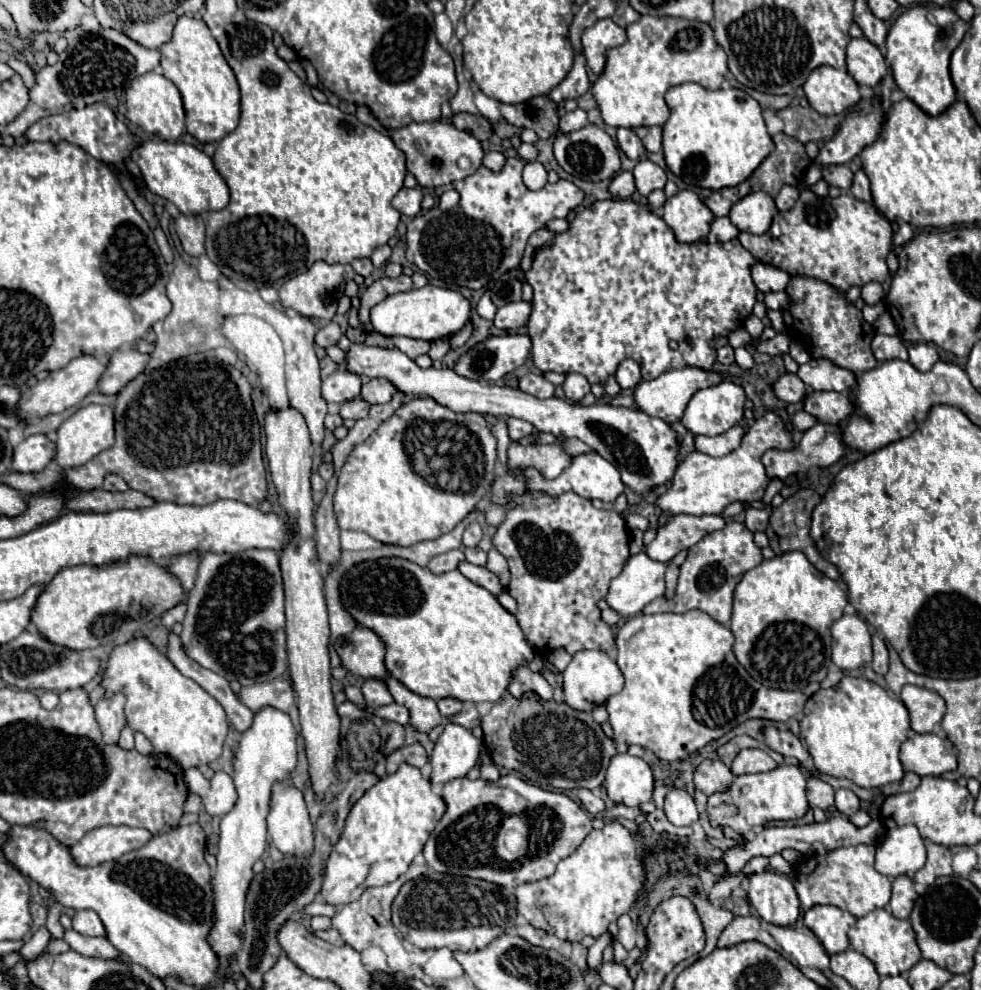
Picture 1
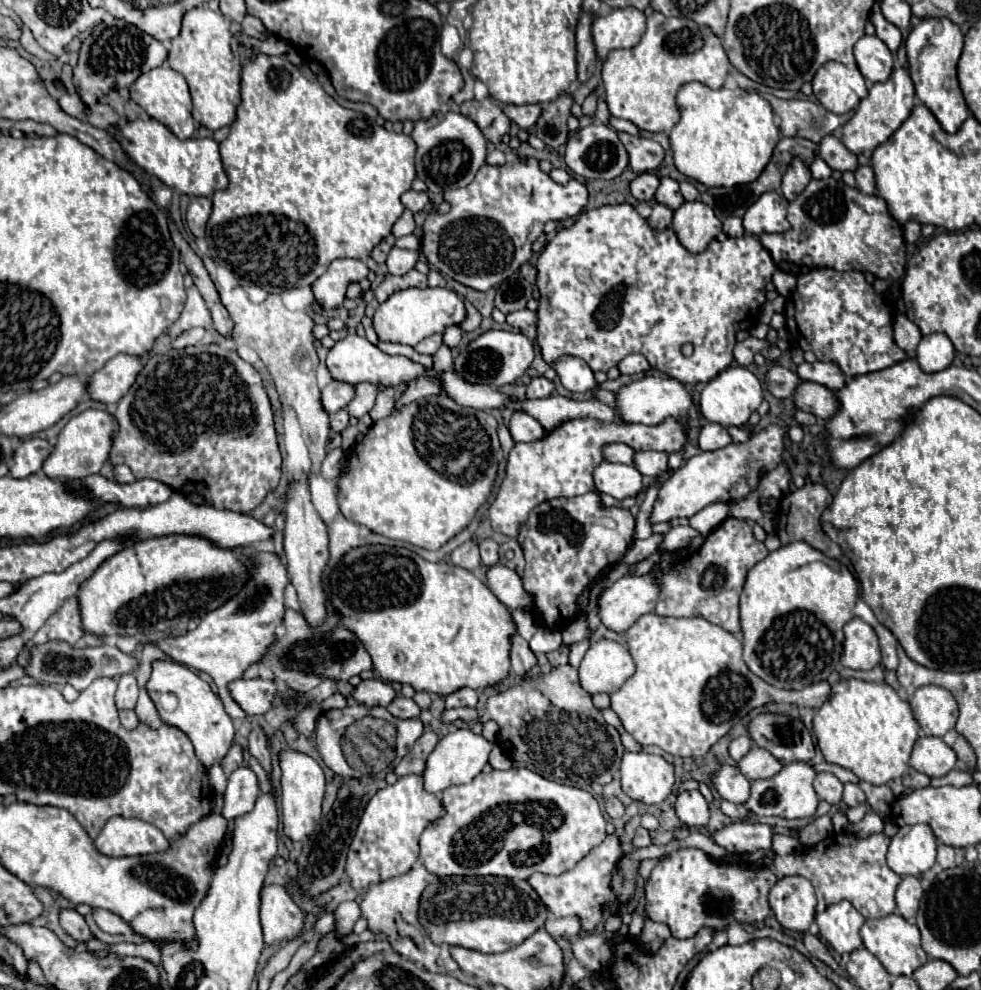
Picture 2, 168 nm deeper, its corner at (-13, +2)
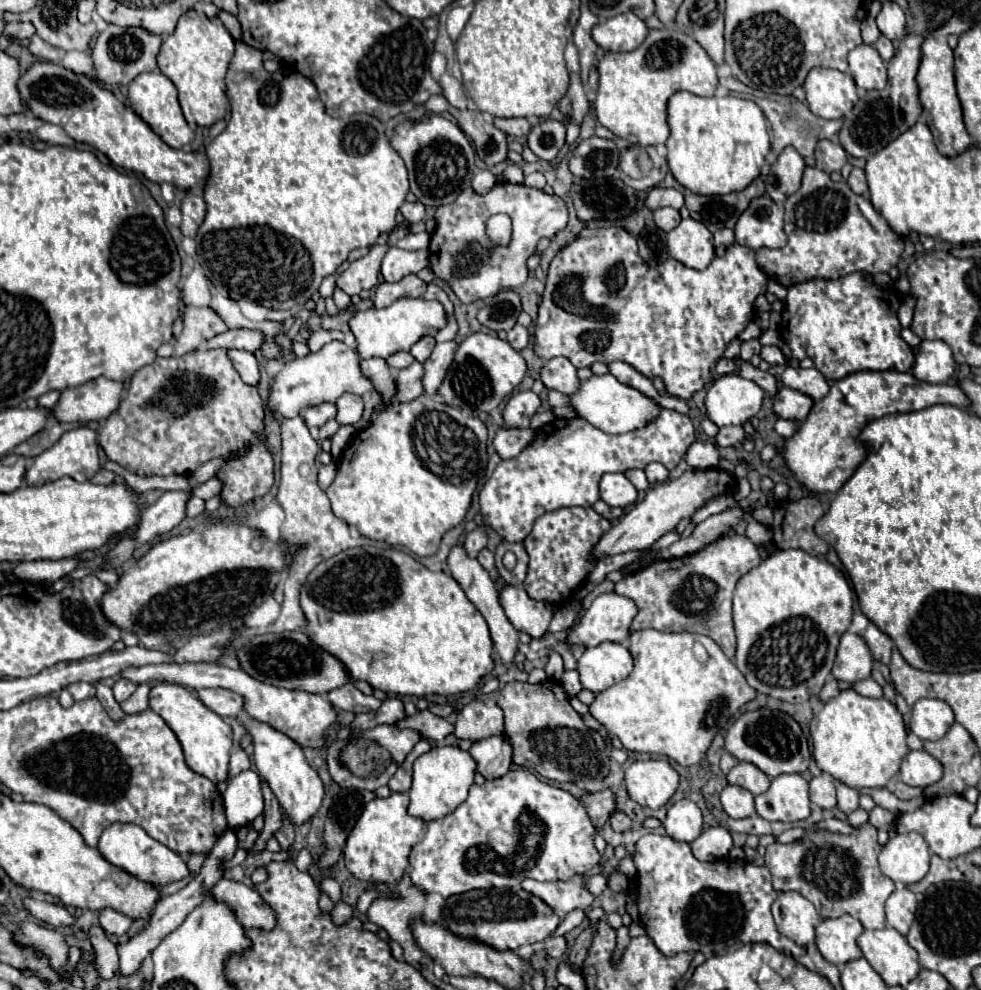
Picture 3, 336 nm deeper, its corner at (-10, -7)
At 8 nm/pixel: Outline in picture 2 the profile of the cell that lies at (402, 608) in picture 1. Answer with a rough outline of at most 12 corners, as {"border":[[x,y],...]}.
{"border":[[370,544],[330,602],[384,682],[448,696],[510,672],[476,574]]}

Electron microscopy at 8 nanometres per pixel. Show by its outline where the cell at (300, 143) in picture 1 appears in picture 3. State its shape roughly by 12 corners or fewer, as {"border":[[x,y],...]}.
{"border":[[235,45],[207,277],[305,303],[397,225],[381,121]]}

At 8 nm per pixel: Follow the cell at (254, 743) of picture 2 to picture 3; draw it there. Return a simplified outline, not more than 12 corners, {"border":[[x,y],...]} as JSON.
{"border":[[263,781],[265,827],[253,851],[265,849],[267,837],[281,827],[281,807]]}

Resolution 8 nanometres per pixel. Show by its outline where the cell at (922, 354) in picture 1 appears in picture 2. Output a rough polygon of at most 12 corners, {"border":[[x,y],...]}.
{"border":[[946,334],[922,336],[916,360],[924,372],[954,360]]}

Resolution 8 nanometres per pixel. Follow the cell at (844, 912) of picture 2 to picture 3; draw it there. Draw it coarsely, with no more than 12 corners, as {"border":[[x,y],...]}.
{"border":[[855,917],[823,919],[815,943],[829,963],[861,957]]}

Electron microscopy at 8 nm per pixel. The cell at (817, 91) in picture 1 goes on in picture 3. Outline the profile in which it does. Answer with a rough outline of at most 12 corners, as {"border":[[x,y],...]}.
{"border":[[811,69],[803,89],[809,109],[843,119],[859,101],[853,77]]}

